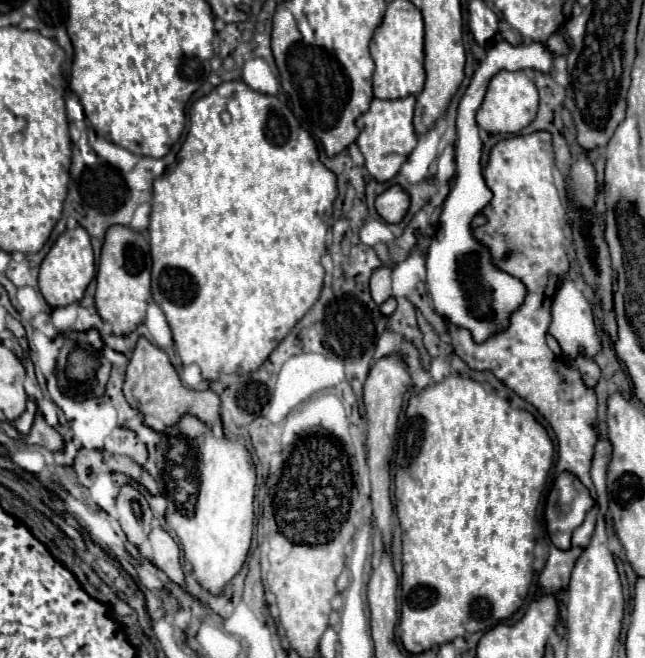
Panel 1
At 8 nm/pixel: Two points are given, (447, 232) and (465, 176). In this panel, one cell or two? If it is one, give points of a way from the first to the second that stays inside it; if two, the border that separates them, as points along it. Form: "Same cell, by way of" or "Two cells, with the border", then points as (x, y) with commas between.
Same cell, by way of (462, 204)

